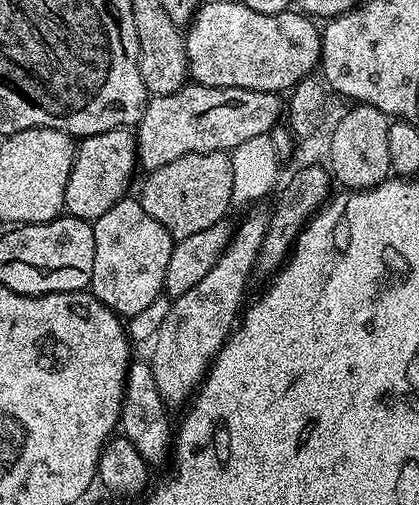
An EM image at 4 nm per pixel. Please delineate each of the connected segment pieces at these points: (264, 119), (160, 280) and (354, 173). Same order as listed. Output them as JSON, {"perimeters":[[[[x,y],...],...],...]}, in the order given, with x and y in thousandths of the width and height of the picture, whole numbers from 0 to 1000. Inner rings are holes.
{"perimeters":[[[[465,162],[442,166],[415,186],[360,192],[320,253],[332,331],[356,343],[444,305],[551,303],[554,295],[578,289],[578,281],[637,271],[671,244],[668,198],[654,182],[513,174]]],[[[332,394],[284,396],[243,432],[217,438],[224,455],[224,543],[215,576],[289,630],[334,626],[391,578],[396,525],[406,519],[413,471],[348,416]]],[[[842,204],[840,214],[802,246],[783,285],[783,317],[800,362],[821,376],[888,372],[928,354],[931,281],[921,281],[931,232],[881,206]]]]}

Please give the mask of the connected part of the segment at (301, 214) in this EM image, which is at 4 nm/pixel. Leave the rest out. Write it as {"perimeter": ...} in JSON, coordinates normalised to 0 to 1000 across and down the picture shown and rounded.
{"perimeter":[[[771,323],[766,325],[745,325],[737,333],[726,333],[718,341],[702,343],[697,358],[687,366],[680,362],[666,374],[663,386],[656,390],[656,396],[661,394],[659,416],[647,418],[635,471],[625,471],[625,487],[611,513],[611,531],[618,537],[625,535],[640,539],[637,543],[649,543],[666,535],[678,525],[680,515],[687,513],[697,487],[706,481],[711,463],[726,453],[735,434],[771,404],[783,402],[788,382],[797,372],[797,356],[788,347],[785,335]]]}

